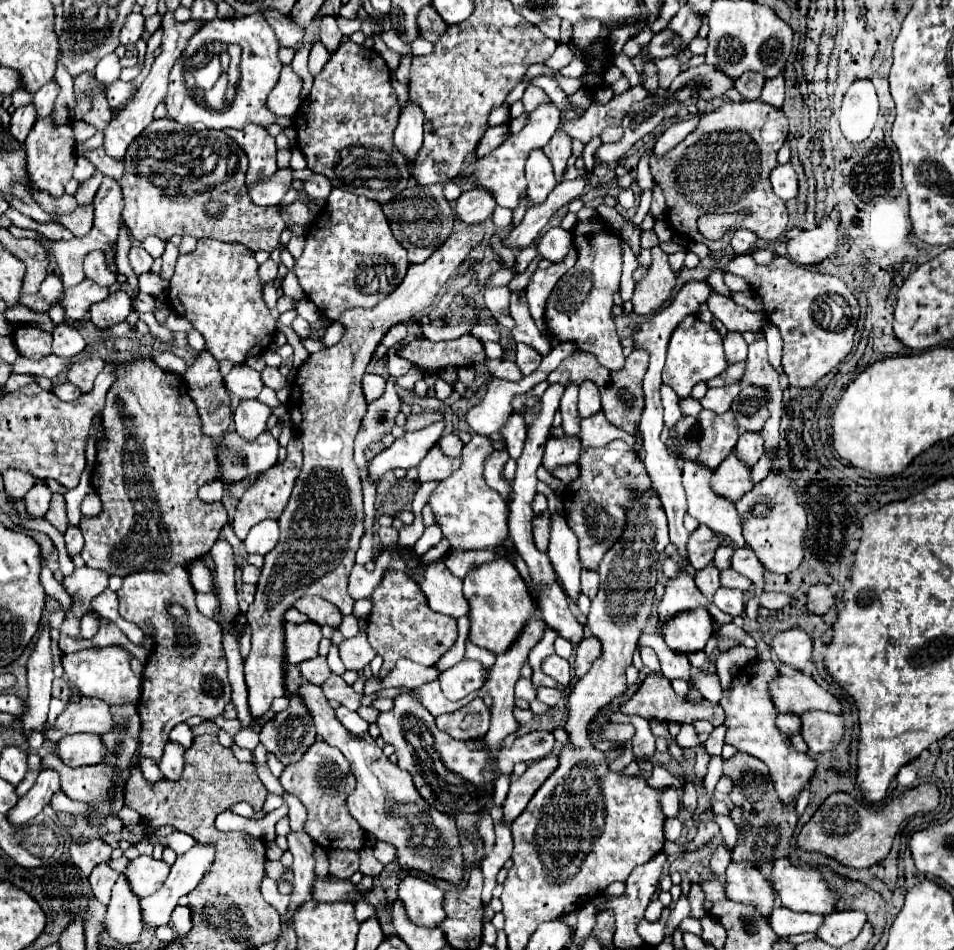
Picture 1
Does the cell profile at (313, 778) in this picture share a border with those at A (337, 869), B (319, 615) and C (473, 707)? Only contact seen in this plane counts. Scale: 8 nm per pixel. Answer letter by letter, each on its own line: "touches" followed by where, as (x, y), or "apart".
A: touches (343, 851)
B: apart
C: apart

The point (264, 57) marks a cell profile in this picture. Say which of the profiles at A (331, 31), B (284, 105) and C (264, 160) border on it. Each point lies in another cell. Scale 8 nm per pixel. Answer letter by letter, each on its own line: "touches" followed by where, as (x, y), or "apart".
A: apart
B: touches (271, 91)
C: touches (245, 125)

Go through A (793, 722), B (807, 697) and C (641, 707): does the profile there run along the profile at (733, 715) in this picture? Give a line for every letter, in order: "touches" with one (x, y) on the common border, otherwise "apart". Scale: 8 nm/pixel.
A: touches (779, 727)
B: touches (770, 692)
C: touches (724, 712)

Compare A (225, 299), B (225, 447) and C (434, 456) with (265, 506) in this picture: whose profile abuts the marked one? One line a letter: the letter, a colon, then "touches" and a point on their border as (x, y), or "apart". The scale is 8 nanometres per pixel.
A: apart
B: touches (267, 469)
C: apart

